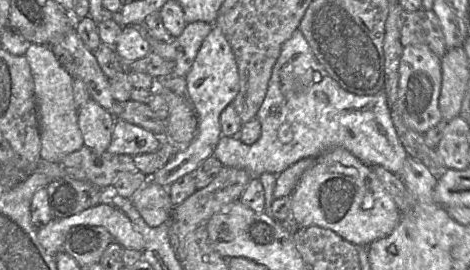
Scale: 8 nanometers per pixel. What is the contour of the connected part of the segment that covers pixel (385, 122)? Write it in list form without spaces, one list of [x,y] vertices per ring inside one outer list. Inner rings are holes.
[[[298,29],[293,33],[291,38],[284,42],[284,44],[282,45],[280,55],[272,69],[272,75],[268,84],[266,96],[256,114],[255,119],[257,119],[261,125],[261,135],[254,144],[249,146],[242,143],[238,137],[221,136],[212,156],[217,158],[223,164],[223,166],[243,169],[250,175],[251,178],[258,178],[260,180],[265,192],[265,210],[263,213],[267,214],[270,217],[272,217],[270,207],[272,205],[272,202],[275,200],[273,197],[273,192],[277,181],[277,175],[303,158],[316,158],[332,148],[341,147],[348,150],[351,154],[353,154],[357,159],[359,159],[366,165],[380,165],[388,171],[400,176],[404,166],[404,162],[408,157],[408,153],[402,145],[394,127],[391,112],[388,107],[387,96],[384,92],[384,89],[375,95],[366,96],[356,95],[344,90],[317,62],[306,38]]]

